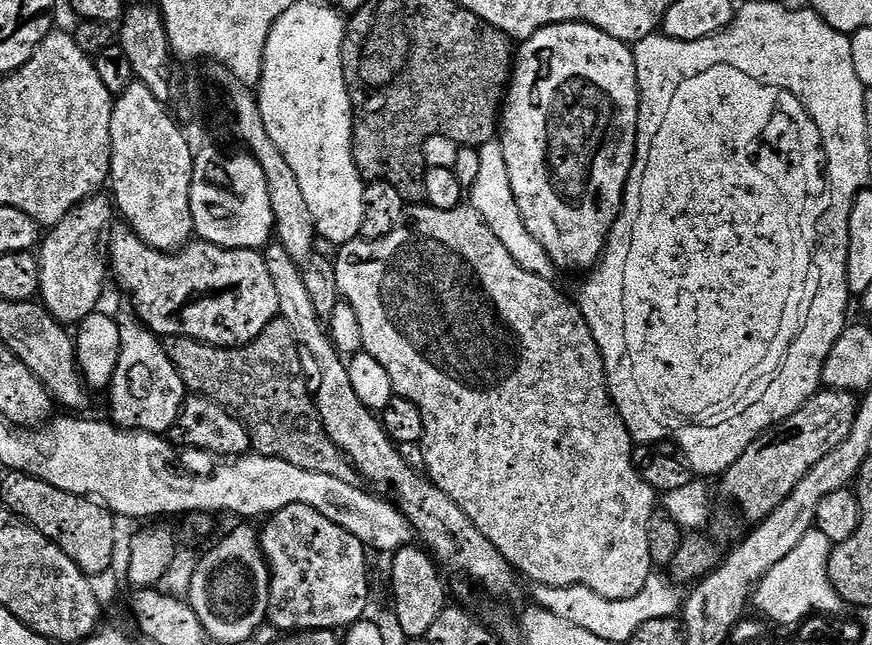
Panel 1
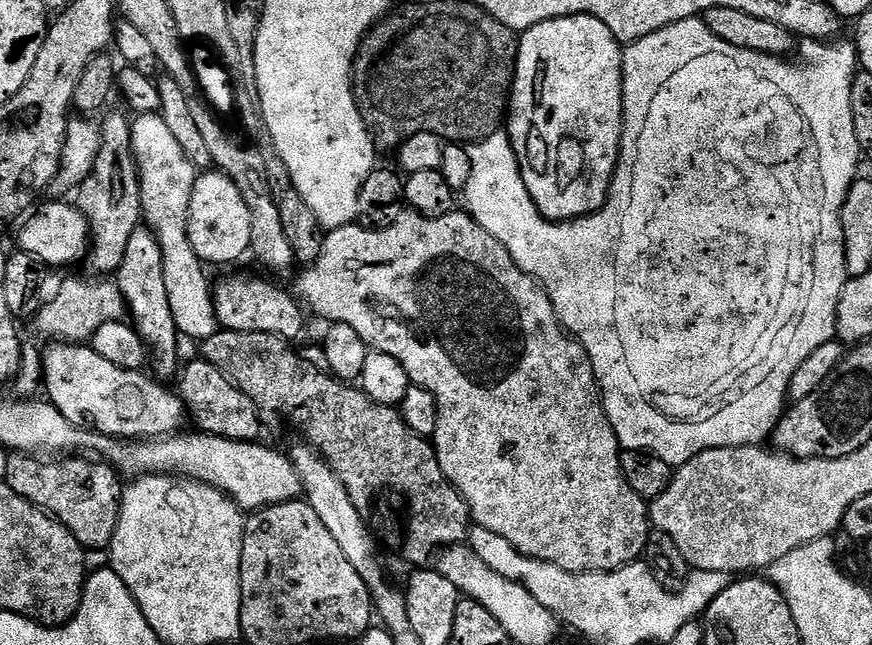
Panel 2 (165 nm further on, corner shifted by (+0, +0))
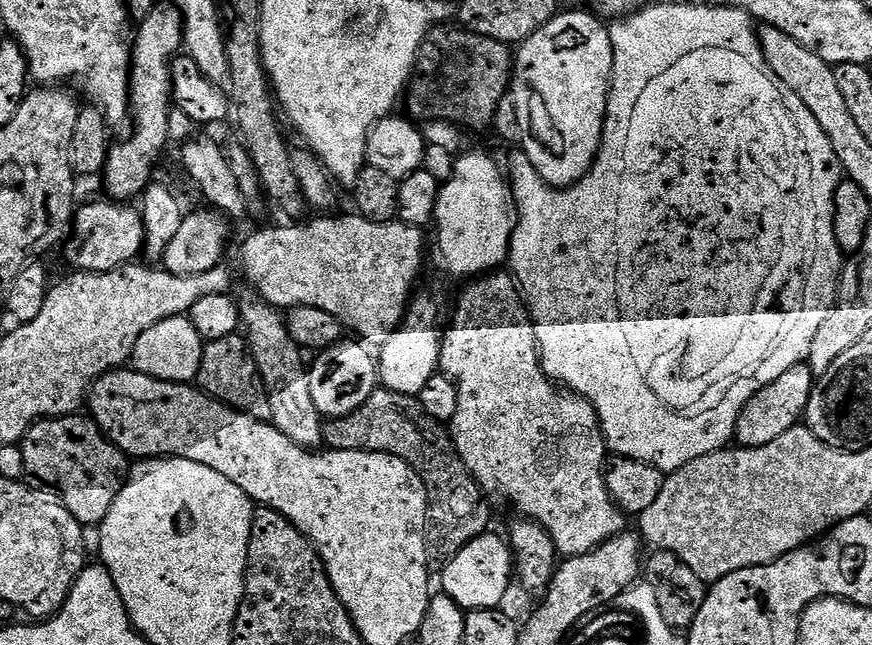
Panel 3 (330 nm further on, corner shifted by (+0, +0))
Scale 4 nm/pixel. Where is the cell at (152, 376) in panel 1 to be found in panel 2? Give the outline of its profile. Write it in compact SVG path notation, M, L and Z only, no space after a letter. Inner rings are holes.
M146 226L138 227L134 230L134 234L130 234L130 242L126 246L126 255L122 257L122 266L114 273L114 279L120 288L127 315L130 317L136 333L144 340L154 364L156 360L157 373L155 372L155 375L161 381L171 381L171 376L173 375L173 379L178 372L178 364L176 368L176 340L178 341L178 333L174 322L174 314L170 314L170 298L166 298L166 278L164 277L164 267L162 266L162 250L158 246L158 238Z

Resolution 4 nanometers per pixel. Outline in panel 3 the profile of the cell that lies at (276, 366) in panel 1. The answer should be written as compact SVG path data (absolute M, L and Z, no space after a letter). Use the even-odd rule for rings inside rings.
M377 386L349 416L333 419L325 427L324 438L332 450L358 450L359 452L389 452L408 461L430 489L430 552L433 557L451 558L474 538L485 535L488 528L488 504L485 493L467 468L460 463L451 447L440 449L444 440L436 436L432 444L416 429L408 416L420 416L422 409L417 397L403 396L390 389Z

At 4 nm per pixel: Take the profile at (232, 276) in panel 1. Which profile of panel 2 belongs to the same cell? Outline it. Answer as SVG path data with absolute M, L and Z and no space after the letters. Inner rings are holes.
M228 276L225 280L215 281L214 299L219 327L229 332L273 332L284 340L296 342L304 332L305 309L293 293L292 296L264 280L247 280L244 276Z

